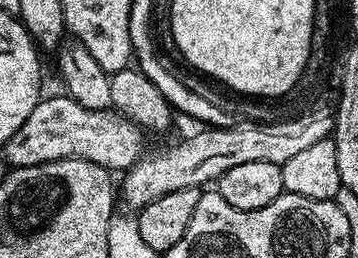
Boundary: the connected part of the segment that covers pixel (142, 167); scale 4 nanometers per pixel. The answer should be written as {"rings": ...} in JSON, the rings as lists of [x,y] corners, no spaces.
{"rings":[[[309,113],[299,114],[299,119],[294,117],[284,117],[279,123],[246,123],[232,127],[211,127],[198,129],[195,135],[190,135],[187,139],[182,139],[172,147],[166,147],[163,151],[154,151],[143,154],[142,158],[126,168],[120,179],[120,199],[127,203],[127,208],[141,209],[147,207],[156,197],[162,197],[164,193],[176,193],[176,189],[192,189],[193,187],[202,189],[213,184],[228,169],[233,169],[235,165],[242,165],[244,161],[272,161],[273,163],[283,163],[288,161],[288,157],[293,157],[303,149],[308,149],[311,145],[316,145],[316,141],[324,141],[331,138],[334,129],[334,117],[317,115],[312,117]]]}

